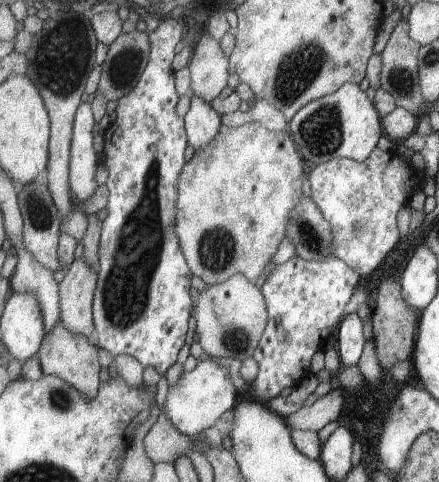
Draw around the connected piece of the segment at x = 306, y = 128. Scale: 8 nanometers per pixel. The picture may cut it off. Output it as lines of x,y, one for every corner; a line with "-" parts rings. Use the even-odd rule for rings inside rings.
357,83
344,84
337,92
306,104
290,120
288,128
304,159
316,165
343,157
363,162
377,148
381,136
386,136
376,104

